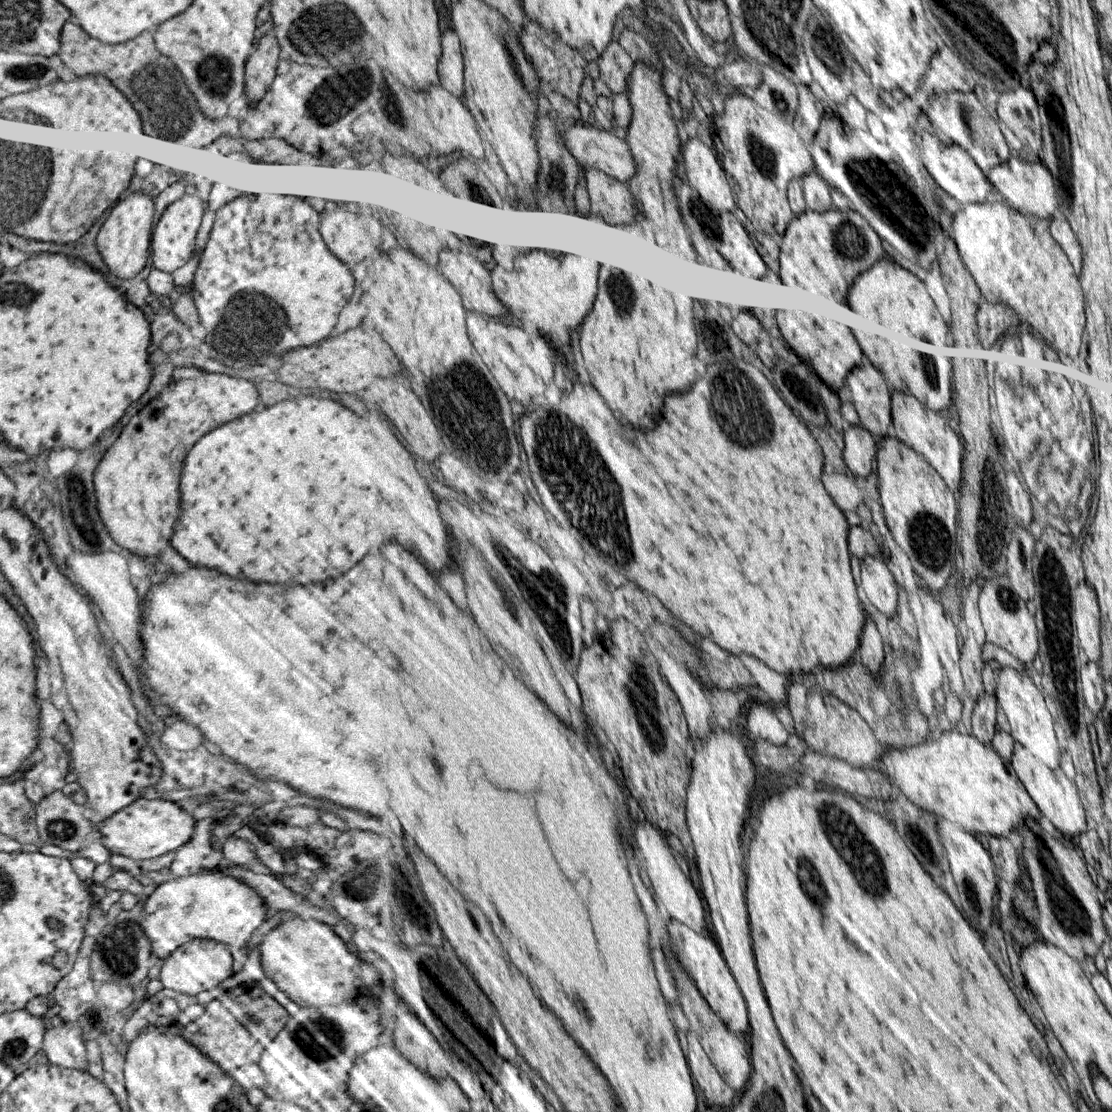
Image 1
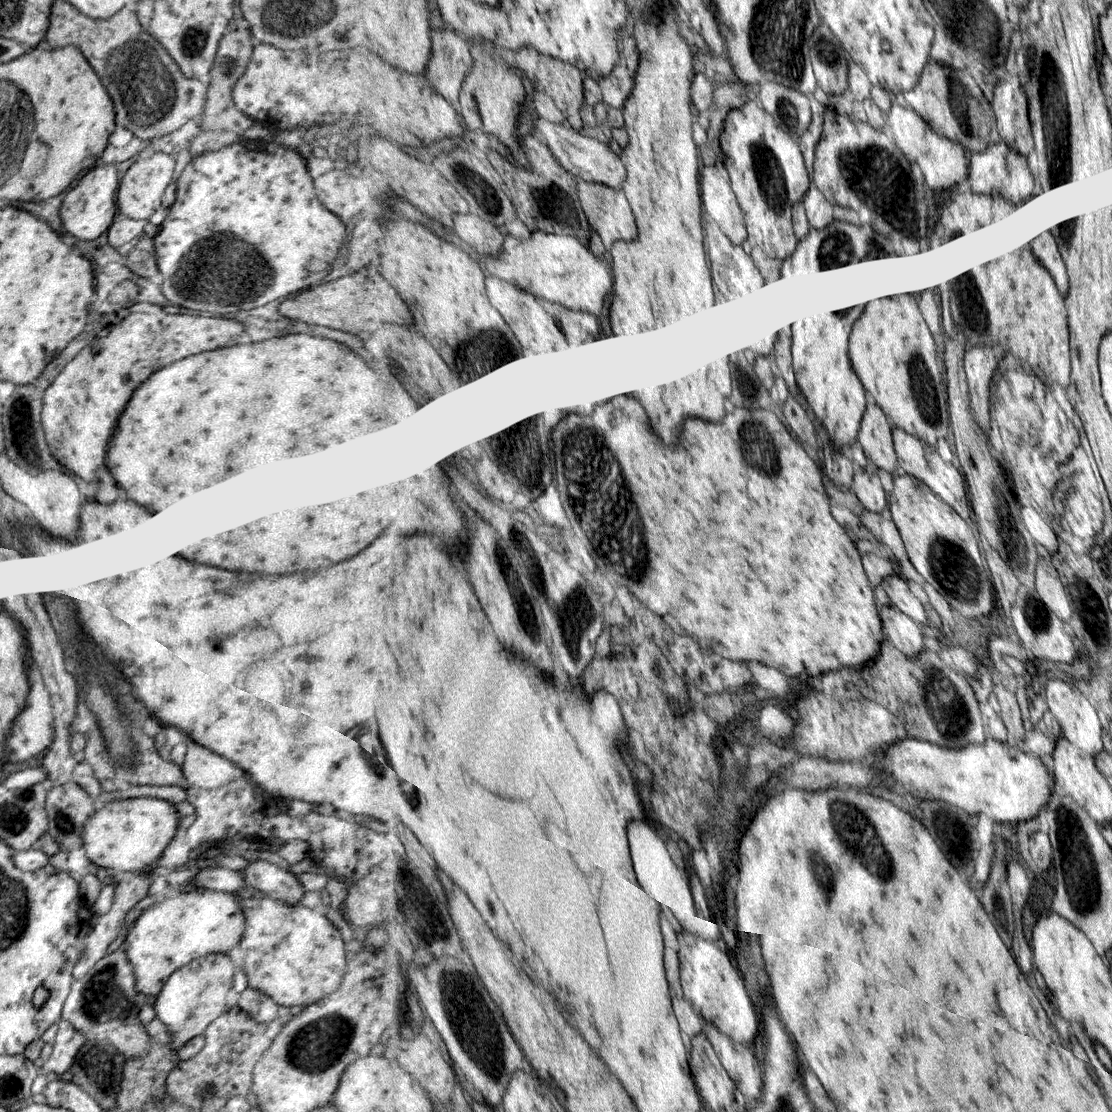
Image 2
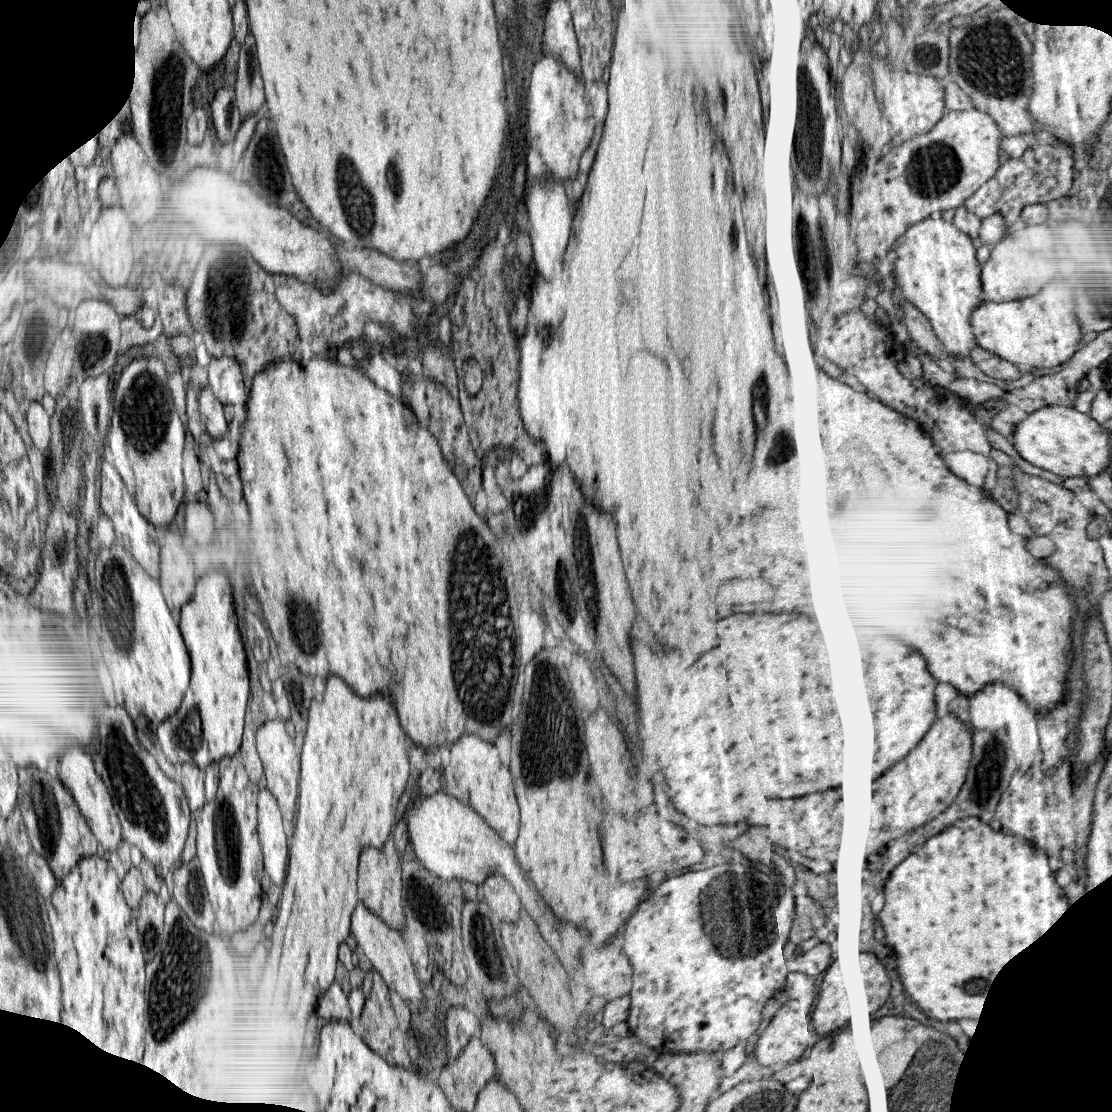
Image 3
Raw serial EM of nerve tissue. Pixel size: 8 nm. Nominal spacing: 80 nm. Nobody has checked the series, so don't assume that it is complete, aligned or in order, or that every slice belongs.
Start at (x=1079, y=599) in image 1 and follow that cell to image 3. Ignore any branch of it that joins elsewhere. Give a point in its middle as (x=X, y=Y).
(x=5, y=304)

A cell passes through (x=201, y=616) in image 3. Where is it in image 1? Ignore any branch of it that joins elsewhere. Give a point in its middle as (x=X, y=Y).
(x=825, y=251)

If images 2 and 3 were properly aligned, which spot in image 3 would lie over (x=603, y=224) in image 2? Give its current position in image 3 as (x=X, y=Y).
(x=387, y=876)

